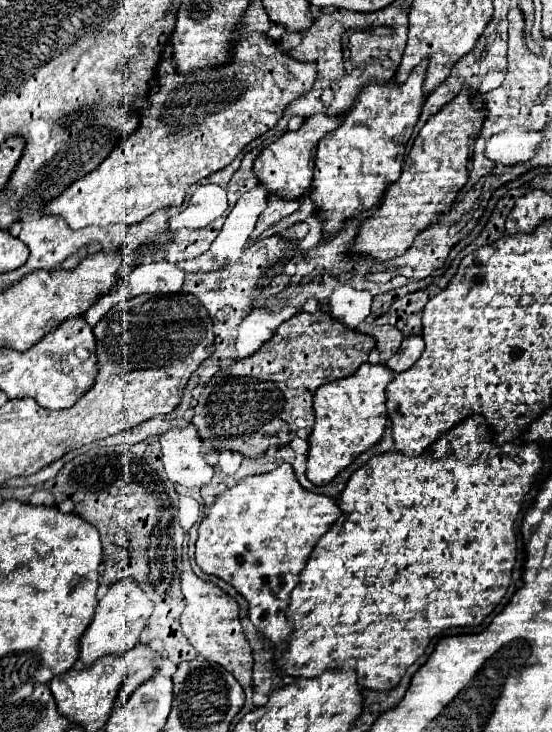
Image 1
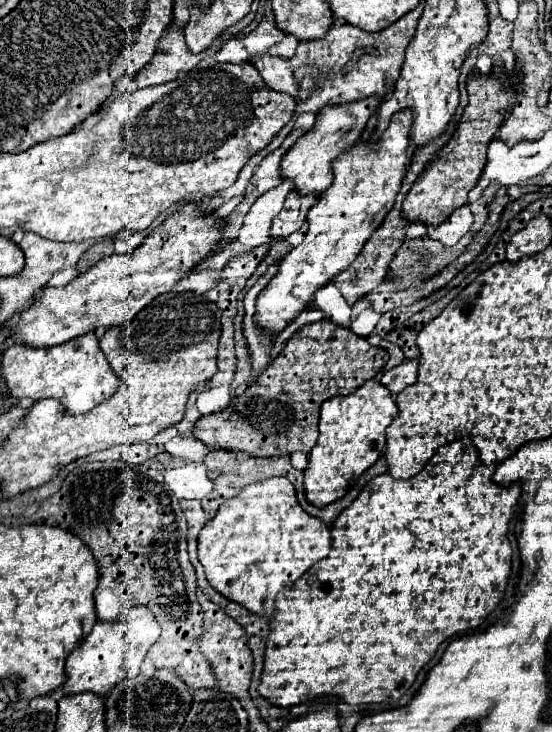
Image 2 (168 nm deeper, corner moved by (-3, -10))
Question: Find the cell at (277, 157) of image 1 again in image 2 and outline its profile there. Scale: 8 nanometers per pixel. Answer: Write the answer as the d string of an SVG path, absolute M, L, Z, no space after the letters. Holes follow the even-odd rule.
M368 98L368 102L352 102L352 106L324 106L320 114L316 114L314 128L300 136L296 144L282 156L282 180L290 180L300 196L320 196L332 184L332 158L336 158L340 150L346 150L350 142L356 142L356 138L360 138L378 104L380 102L372 102L372 98Z

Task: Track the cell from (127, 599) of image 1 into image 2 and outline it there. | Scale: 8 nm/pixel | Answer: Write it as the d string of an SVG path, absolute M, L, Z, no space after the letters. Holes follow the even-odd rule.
M132 606L126 610L124 618L118 618L114 622L98 620L92 632L86 636L86 642L82 642L80 648L76 648L66 660L68 678L64 682L64 694L78 692L106 694L120 680L136 678L146 652L158 640L158 636L160 626L148 606Z

